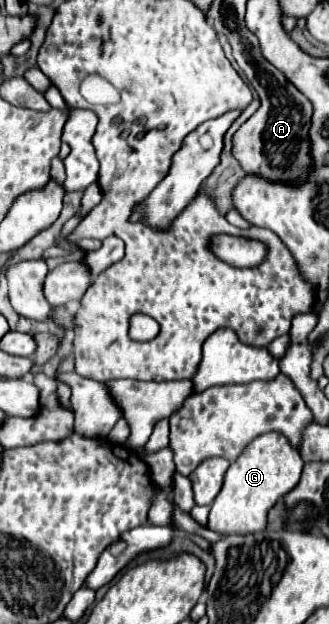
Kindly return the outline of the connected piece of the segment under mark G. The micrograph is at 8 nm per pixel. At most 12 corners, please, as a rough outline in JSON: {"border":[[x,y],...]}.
{"border":[[282,434],[256,438],[224,478],[208,528],[266,530],[304,462]]}

